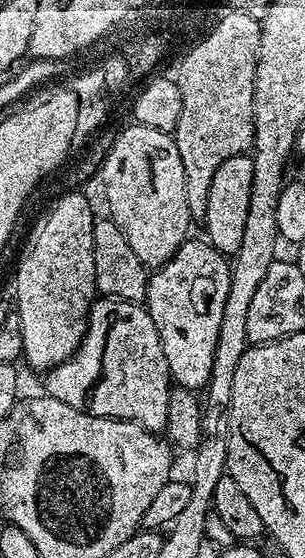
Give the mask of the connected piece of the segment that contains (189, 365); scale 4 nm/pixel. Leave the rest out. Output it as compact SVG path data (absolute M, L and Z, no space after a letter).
M187 238L161 267L149 272L144 306L158 331L171 380L179 388L198 393L207 386L213 371L213 357L229 293L231 264L227 256L221 255L205 238L194 238Z

